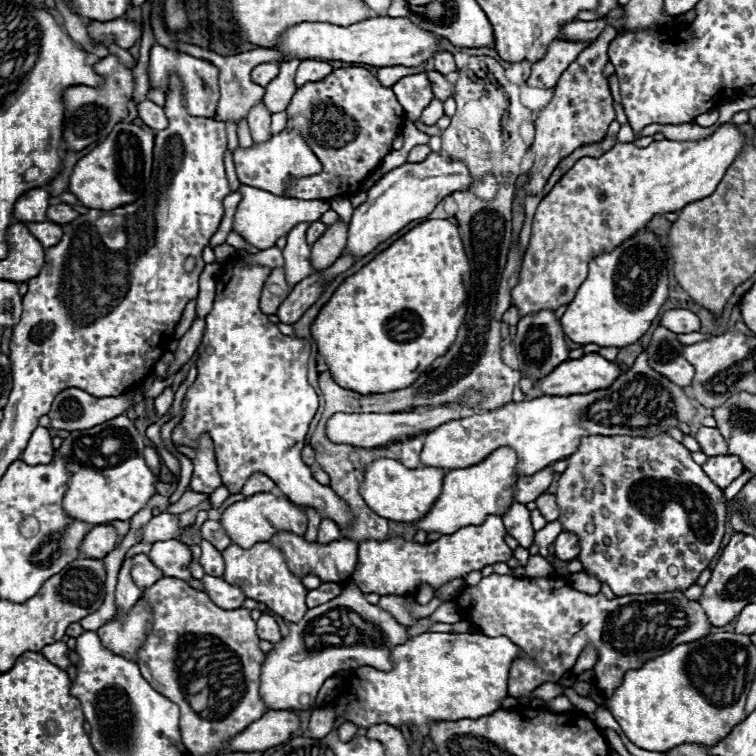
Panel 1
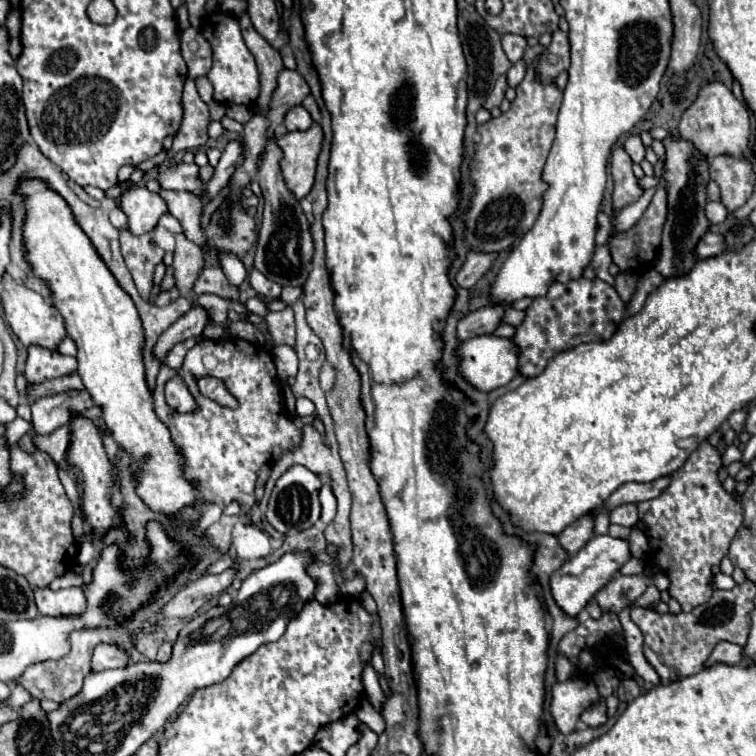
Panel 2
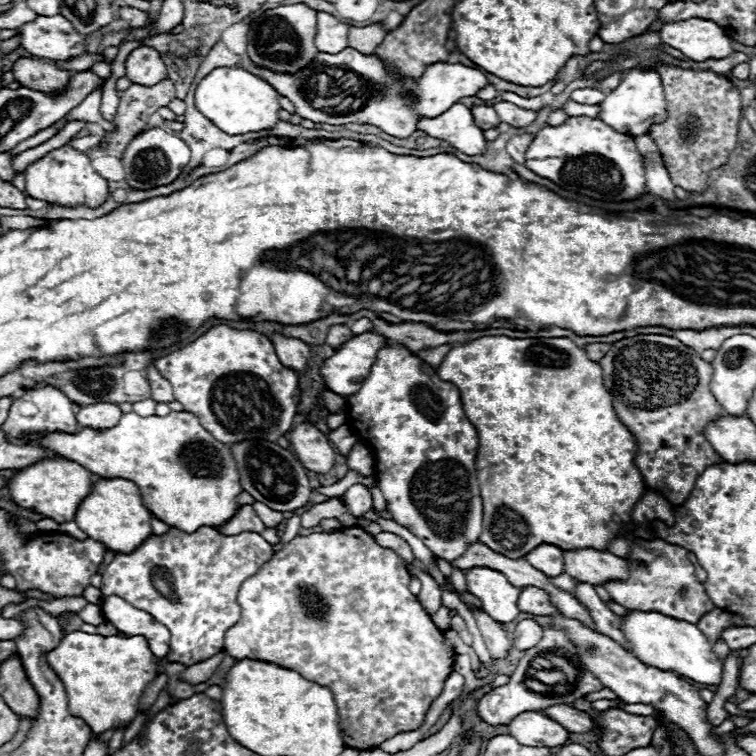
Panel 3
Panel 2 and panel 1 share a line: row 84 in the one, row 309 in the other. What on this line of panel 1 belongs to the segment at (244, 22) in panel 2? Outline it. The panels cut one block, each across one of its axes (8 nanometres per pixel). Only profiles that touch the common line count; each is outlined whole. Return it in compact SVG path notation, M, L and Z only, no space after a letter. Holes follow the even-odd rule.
M274 268L264 284L264 290L262 290L262 298L260 298L260 310L264 314L274 314L276 308L286 300L288 292L292 288L286 284L284 280L284 270L282 268Z

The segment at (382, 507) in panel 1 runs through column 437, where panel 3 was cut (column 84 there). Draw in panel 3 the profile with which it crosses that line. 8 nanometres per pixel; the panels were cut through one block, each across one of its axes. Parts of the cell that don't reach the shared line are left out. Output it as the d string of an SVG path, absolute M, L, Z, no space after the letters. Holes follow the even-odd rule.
M40 460L32 464L28 470L16 472L8 482L8 490L16 504L36 510L38 514L44 514L62 524L74 520L80 500L92 494L94 482L96 476L72 460Z

